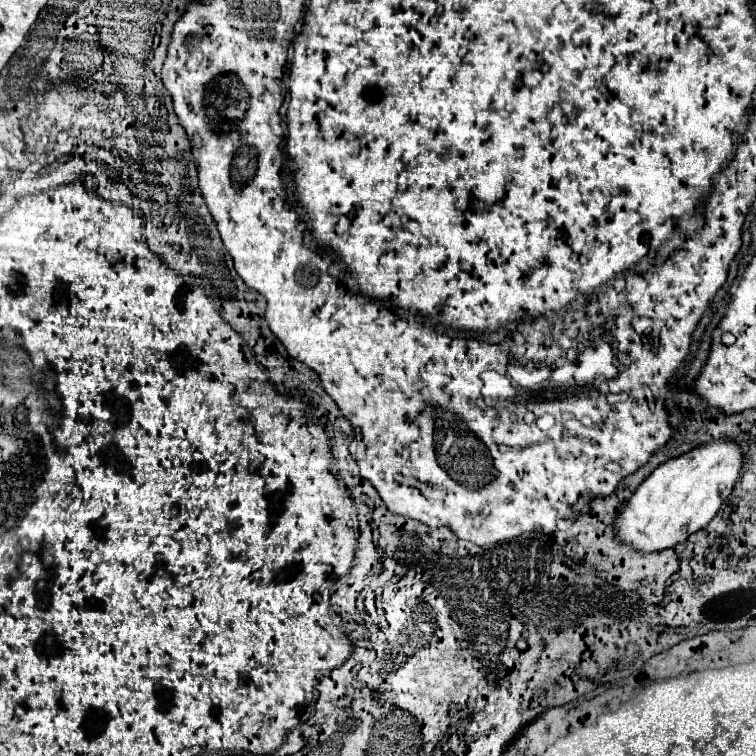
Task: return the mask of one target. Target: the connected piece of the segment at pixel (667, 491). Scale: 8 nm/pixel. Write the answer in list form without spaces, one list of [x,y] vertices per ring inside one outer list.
[[[732,441],[708,443],[662,463],[616,513],[616,541],[640,553],[660,553],[686,541],[692,533],[704,529],[718,513],[724,499],[732,493],[742,465],[742,451]]]

